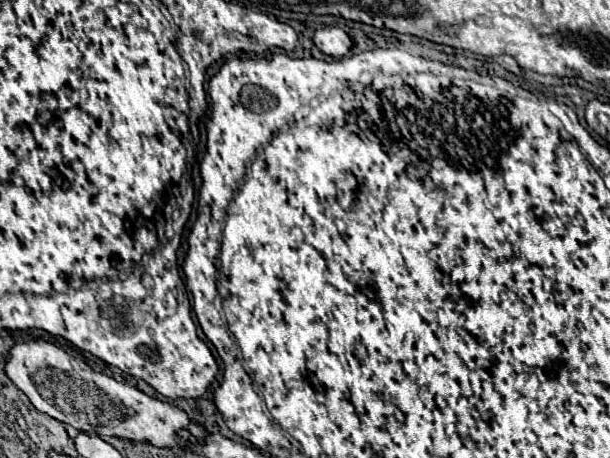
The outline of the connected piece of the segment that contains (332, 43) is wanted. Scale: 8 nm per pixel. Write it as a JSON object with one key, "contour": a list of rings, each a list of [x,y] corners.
{"contour":[[[321,27],[321,29],[317,29],[315,35],[313,35],[313,43],[317,45],[319,51],[323,51],[325,55],[331,55],[335,59],[345,57],[351,49],[349,35],[339,27]]]}

